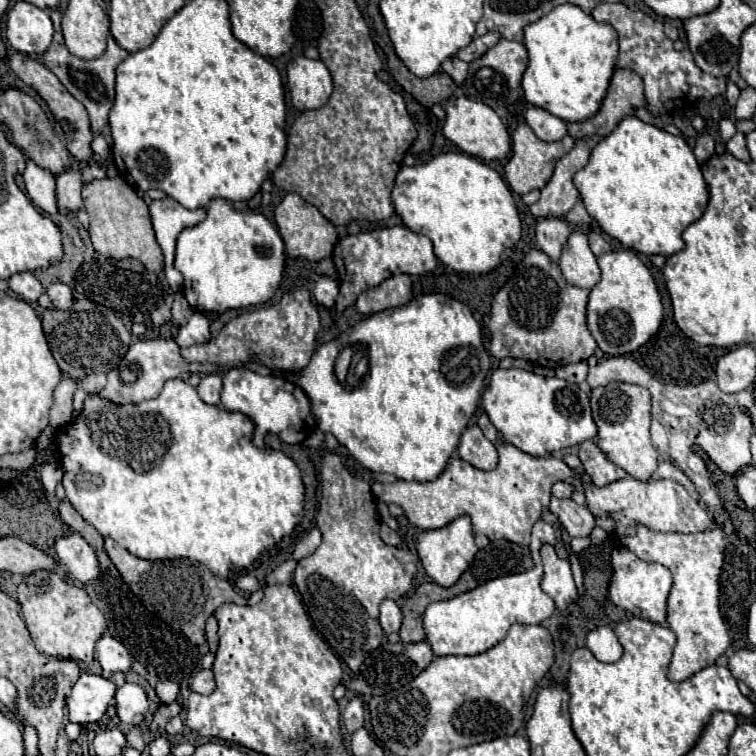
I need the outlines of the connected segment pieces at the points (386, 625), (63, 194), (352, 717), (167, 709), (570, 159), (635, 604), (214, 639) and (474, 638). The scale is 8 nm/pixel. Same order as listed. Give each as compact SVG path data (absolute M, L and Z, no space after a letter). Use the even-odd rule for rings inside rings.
M384 599L382 605L380 605L380 625L382 625L384 633L398 631L400 623L402 623L400 607L392 599Z
M68 169L66 173L56 177L56 199L60 209L68 211L78 211L82 209L82 171L80 169Z
M354 697L348 707L344 709L344 723L346 723L346 729L350 733L354 733L354 729L358 729L358 725L364 723L364 703L362 699Z
M176 701L170 704L161 704L158 710L153 714L153 719L149 726L150 731L154 734L163 734L168 721L170 721L172 717L179 716L181 711L182 708Z
M590 137L590 143L586 145L584 139L578 141L574 149L556 163L552 179L540 191L540 199L530 205L530 213L534 217L564 217L574 207L578 201L578 191L572 183L572 175L588 163L590 151L598 141L600 137Z
M616 547L612 551L612 579L610 579L610 599L616 607L632 611L636 617L664 623L666 621L666 599L672 589L672 573L658 563L646 563L638 559L626 547Z
M214 615L206 621L206 639L209 651L215 653L218 649L218 621L214 619Z
M539 519L533 526L530 539L530 551L534 559L534 567L524 573L514 573L506 577L492 579L476 589L470 589L458 597L442 599L430 603L424 611L424 631L426 641L430 643L434 655L478 655L494 647L502 641L514 623L538 625L552 615L556 609L552 597L548 597L540 589L542 577L542 561L540 561L540 545L548 541L554 545L554 529L552 525Z

